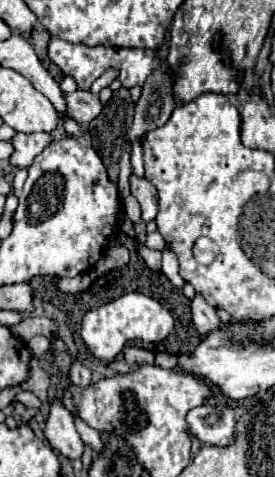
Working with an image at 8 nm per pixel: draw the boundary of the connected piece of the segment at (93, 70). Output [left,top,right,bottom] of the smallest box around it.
[47,38,165,90]

